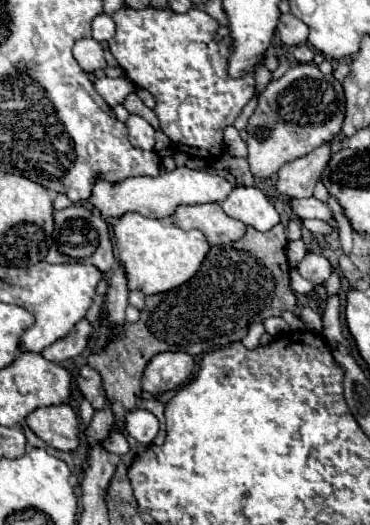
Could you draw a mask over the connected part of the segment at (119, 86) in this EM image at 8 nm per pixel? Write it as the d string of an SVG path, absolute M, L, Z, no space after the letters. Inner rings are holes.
M101 77L95 81L95 89L109 107L115 107L115 105L123 103L127 99L127 95L131 95L135 91L135 85L125 77L117 77L117 79Z

